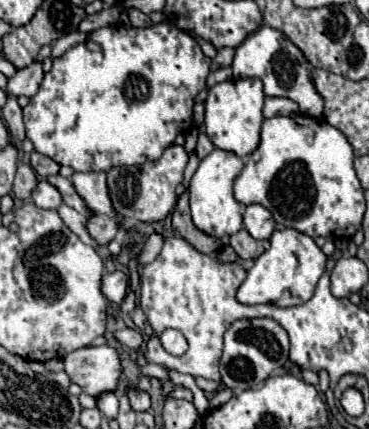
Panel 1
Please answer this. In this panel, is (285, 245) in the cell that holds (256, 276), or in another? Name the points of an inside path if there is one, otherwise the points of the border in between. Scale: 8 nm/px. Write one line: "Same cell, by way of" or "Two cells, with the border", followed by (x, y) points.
Same cell, by way of (256, 272)

